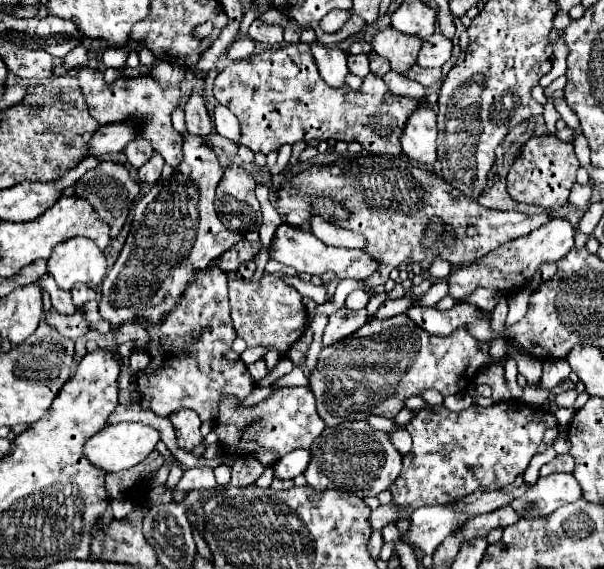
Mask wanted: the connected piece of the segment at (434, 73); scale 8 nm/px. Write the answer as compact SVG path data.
M413 65L413 67L409 67L409 71L405 71L405 75L411 77L412 80L421 81L424 87L430 87L441 79L442 72L441 68L423 68Z

